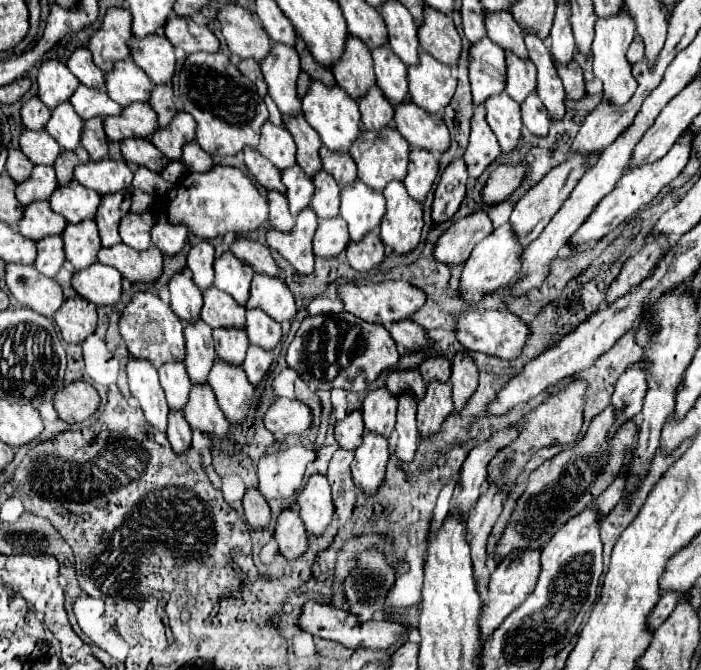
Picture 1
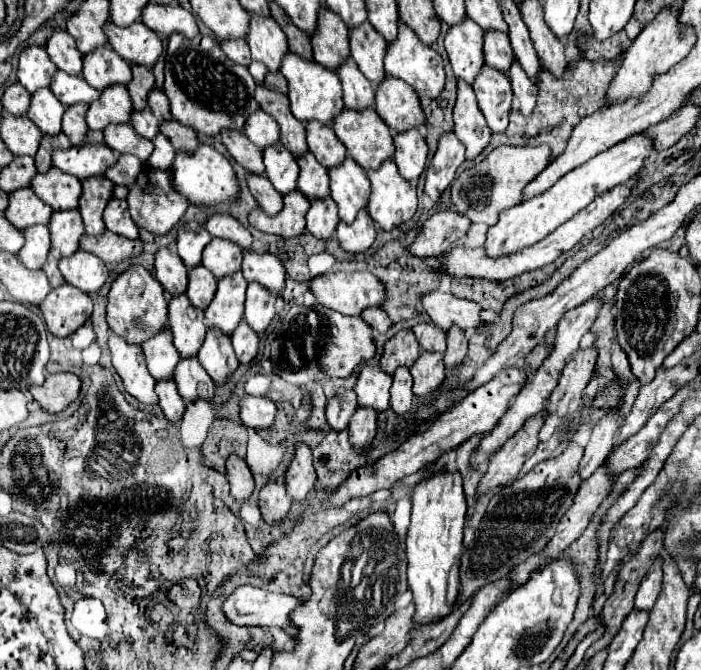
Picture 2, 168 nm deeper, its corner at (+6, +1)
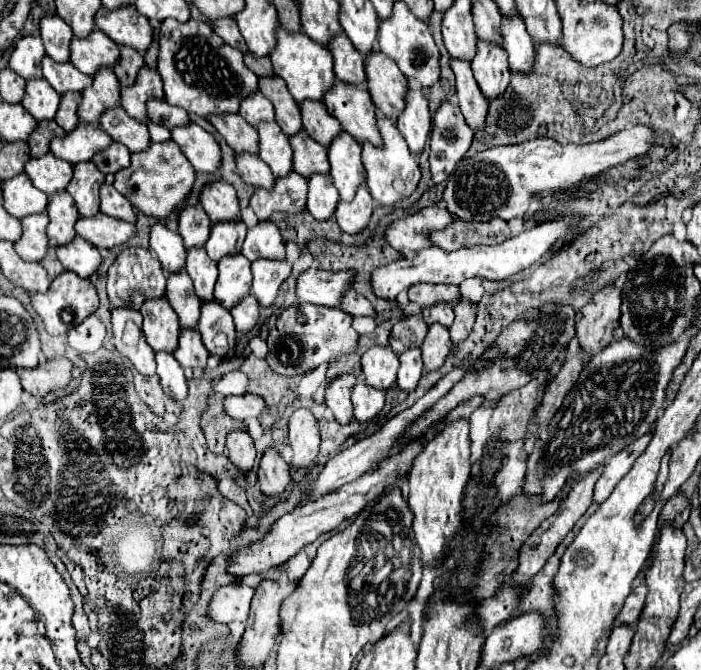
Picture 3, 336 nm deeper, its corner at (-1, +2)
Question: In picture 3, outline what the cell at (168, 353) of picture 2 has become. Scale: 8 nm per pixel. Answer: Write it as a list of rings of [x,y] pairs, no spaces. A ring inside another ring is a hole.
[[[148,298],[140,306],[140,314],[144,316],[144,336],[148,344],[156,352],[168,352],[172,354],[178,346],[178,316],[172,310],[172,306],[166,302],[166,298]]]

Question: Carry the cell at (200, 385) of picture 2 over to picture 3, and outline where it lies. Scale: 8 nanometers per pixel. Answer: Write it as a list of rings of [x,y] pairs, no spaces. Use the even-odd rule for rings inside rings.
[[[180,330],[178,350],[174,358],[182,364],[182,368],[206,368],[208,350],[202,346],[202,338],[198,330]]]

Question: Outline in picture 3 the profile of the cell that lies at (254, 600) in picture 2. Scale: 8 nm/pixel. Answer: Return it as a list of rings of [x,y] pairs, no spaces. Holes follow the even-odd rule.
[[[228,584],[218,588],[208,604],[206,616],[212,622],[230,624],[234,620],[246,622],[248,618],[248,604],[254,596],[254,588],[246,584]]]

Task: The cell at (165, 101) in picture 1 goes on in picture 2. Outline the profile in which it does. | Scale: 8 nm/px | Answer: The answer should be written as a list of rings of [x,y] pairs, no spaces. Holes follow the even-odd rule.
[[[131,65],[133,67],[133,81],[127,85],[135,111],[141,111],[147,105],[147,95],[155,89],[155,77],[147,67]]]

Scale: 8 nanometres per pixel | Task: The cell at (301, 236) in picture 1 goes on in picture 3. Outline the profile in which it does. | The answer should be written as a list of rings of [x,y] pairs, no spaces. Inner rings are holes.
[[[290,172],[286,178],[276,178],[274,190],[256,188],[250,198],[250,206],[260,220],[272,218],[274,212],[294,214],[306,210],[306,192],[308,178],[302,178],[298,172]]]

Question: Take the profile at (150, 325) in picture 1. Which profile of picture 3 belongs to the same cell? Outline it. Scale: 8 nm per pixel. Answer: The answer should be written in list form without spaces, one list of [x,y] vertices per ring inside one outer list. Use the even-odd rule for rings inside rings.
[[[140,246],[124,248],[108,268],[108,300],[110,300],[110,306],[114,308],[116,306],[140,308],[146,298],[164,296],[164,290],[166,290],[166,274],[162,270],[162,264],[146,248],[140,248]]]

